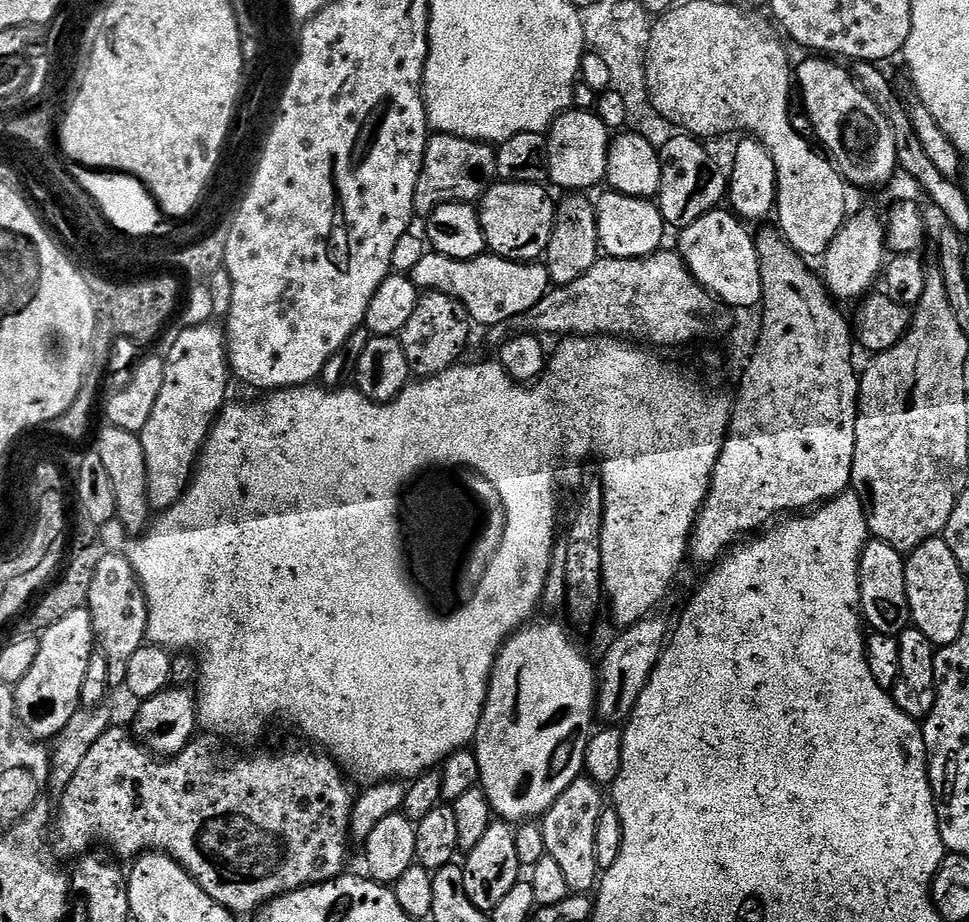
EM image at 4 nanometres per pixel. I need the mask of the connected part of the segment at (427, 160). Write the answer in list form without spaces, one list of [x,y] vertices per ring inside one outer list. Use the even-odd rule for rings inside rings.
[[[439,134],[429,135],[428,145],[424,148],[424,160],[422,156],[422,163],[418,168],[418,175],[416,177],[416,183],[414,185],[414,204],[416,200],[416,208],[421,214],[427,214],[432,211],[432,209],[437,208],[440,204],[467,204],[469,202],[479,201],[482,195],[482,187],[480,188],[480,183],[484,180],[484,171],[489,171],[490,168],[490,148],[487,143],[484,142],[473,142],[470,140],[463,140],[457,136],[442,136]]]

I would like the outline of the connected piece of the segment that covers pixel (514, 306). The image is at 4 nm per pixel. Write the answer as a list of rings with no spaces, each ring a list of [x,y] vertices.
[[[426,254],[418,266],[414,266],[410,279],[417,289],[447,296],[468,311],[469,321],[472,319],[474,323],[485,326],[506,323],[513,316],[530,310],[550,288],[548,270],[543,263],[515,262],[491,254],[481,254],[473,260],[451,260]]]

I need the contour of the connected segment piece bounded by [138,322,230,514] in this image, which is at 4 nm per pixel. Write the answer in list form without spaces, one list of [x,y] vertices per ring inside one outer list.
[[[215,323],[195,325],[184,328],[176,336],[176,341],[168,348],[163,357],[164,369],[156,389],[155,400],[148,410],[144,427],[138,437],[143,456],[144,499],[153,513],[165,512],[169,506],[176,504],[188,487],[192,473],[198,463],[198,453],[203,449],[217,413],[225,406],[224,379],[229,379],[230,372],[226,365],[226,338],[215,328]]]

